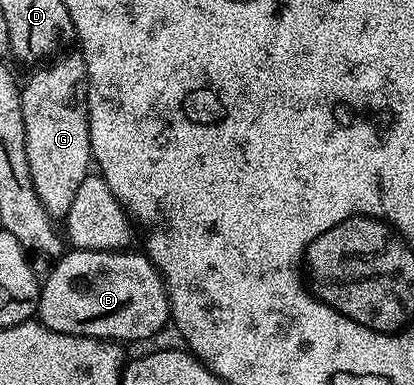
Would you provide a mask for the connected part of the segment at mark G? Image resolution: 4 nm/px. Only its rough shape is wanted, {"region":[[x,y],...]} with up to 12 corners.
{"region":[[85,61],[23,81],[31,183],[54,219],[94,164]]}

